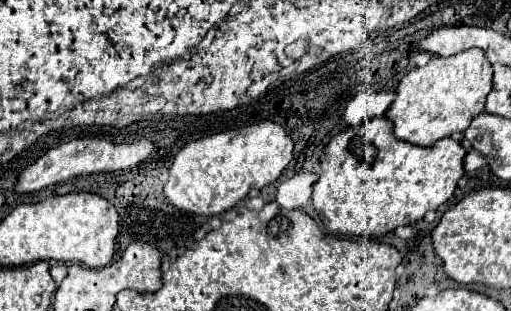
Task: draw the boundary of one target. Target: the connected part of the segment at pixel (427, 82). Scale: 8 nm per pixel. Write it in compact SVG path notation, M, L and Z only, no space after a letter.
M468 49L452 57L434 57L426 67L406 73L398 87L396 99L386 111L394 125L394 135L414 145L432 145L456 131L464 131L468 123L484 111L484 101L492 91L492 65L480 49Z

